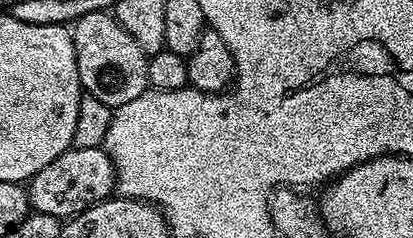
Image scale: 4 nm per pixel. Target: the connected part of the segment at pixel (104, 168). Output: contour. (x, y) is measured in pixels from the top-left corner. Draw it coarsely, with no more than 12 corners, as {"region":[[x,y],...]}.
{"region":[[102,147],[70,148],[29,179],[36,213],[68,220],[114,193]]}

